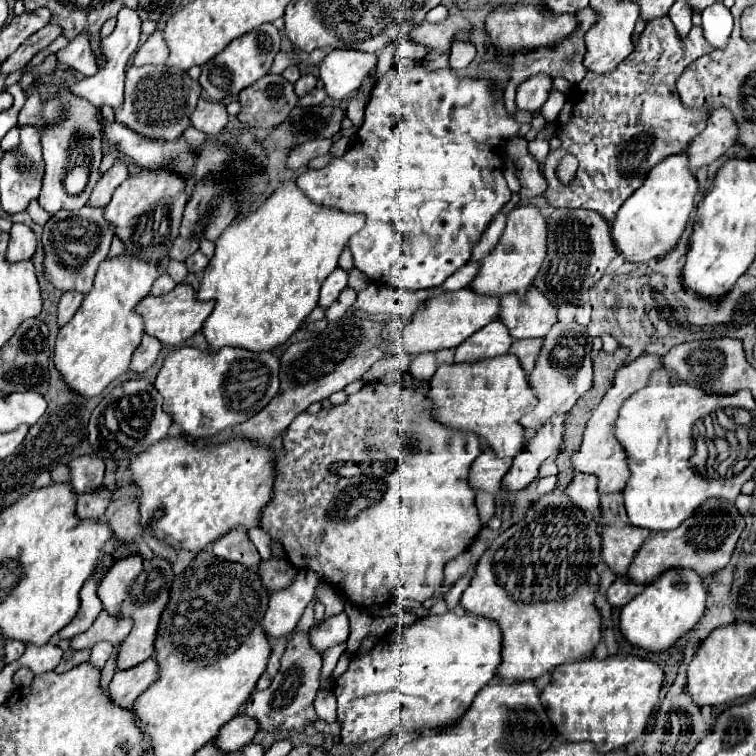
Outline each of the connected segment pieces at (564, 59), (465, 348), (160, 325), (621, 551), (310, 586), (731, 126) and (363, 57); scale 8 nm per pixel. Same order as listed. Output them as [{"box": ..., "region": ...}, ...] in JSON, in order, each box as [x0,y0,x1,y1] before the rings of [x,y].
[{"box":[512,5,596,85],"region":[[[588,5],[586,9],[582,9],[580,13],[576,13],[576,31],[572,31],[560,47],[552,47],[552,49],[538,49],[538,51],[532,51],[532,53],[518,53],[514,55],[514,73],[520,73],[520,79],[512,79],[514,83],[522,83],[524,79],[532,77],[532,75],[538,75],[538,73],[546,73],[550,77],[564,77],[568,79],[572,85],[580,83],[586,75],[586,69],[582,65],[582,57],[586,53],[586,45],[584,45],[584,35],[586,31],[596,23],[596,11]]]},{"box":[454,321,512,363],"region":[[[492,321],[488,325],[484,325],[484,329],[478,329],[472,337],[468,337],[468,341],[460,343],[456,347],[454,353],[454,361],[456,363],[464,363],[464,361],[482,361],[488,357],[498,357],[504,355],[508,351],[508,347],[512,345],[512,337],[508,333],[508,329],[504,329],[502,321]]]},{"box":[136,285,214,347],"region":[[[176,285],[172,293],[160,297],[146,295],[140,301],[140,305],[136,305],[136,313],[144,319],[144,331],[148,335],[156,337],[164,347],[176,347],[202,329],[206,317],[212,313],[212,307],[214,307],[212,301],[198,301],[190,285]]]},{"box":[600,493,650,575],"region":[[[606,493],[600,497],[600,537],[602,561],[618,575],[626,575],[636,551],[650,535],[648,529],[634,529],[626,521],[622,493]]]},{"box":[262,571,320,639],"region":[[[300,571],[296,583],[270,595],[268,609],[262,621],[264,633],[270,639],[288,635],[300,621],[306,605],[314,599],[314,591],[320,579],[312,571]]]},{"box":[682,109,736,173],"region":[[[716,109],[708,115],[708,123],[702,133],[698,133],[696,139],[690,141],[690,145],[682,151],[688,155],[690,163],[688,167],[692,173],[696,173],[700,167],[710,165],[718,157],[722,157],[726,151],[730,151],[736,145],[736,121],[728,109]]]},{"box":[320,51,378,99],"region":[[[330,51],[320,65],[320,79],[332,99],[344,99],[360,89],[362,81],[376,71],[378,57],[364,51]]]}]

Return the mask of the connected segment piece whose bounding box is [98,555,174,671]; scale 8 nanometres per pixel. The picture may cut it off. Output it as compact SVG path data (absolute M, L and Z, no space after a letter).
M142 555L126 557L114 563L110 571L104 575L104 579L100 581L98 597L104 605L104 611L112 617L128 617L134 621L130 635L120 643L120 649L116 655L116 667L120 671L136 667L138 663L154 655L156 629L160 623L160 613L168 603L168 589L172 581L174 581L174 575L172 575L172 565L168 561L158 557L154 557L152 561L146 561Z

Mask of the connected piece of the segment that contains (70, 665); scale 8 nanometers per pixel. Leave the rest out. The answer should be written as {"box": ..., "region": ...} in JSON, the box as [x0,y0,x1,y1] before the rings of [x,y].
{"box":[54,649,90,673],"region":[[[84,649],[84,651],[66,651],[64,653],[64,659],[60,661],[60,665],[54,669],[56,673],[66,673],[70,669],[74,669],[76,665],[80,663],[86,663],[90,657],[90,649]]]}

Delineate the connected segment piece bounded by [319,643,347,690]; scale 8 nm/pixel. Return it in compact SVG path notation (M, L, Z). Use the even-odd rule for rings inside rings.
M341 643L330 649L328 649L323 655L323 666L320 675L320 686L319 690L324 690L331 686L330 679L332 672L339 660L340 656L346 651L346 643Z

